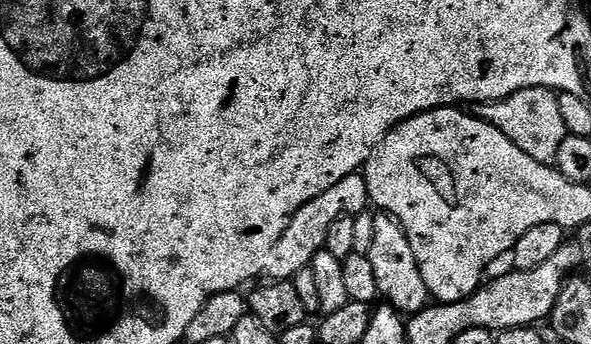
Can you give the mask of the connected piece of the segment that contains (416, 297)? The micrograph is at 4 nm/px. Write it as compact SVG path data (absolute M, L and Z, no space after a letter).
M375 212L374 222L376 228L372 238L372 251L368 256L372 263L372 275L376 275L378 297L402 315L418 313L426 308L431 296L424 283L424 275L420 275L416 255L412 255L412 243L408 243L408 235L402 224L389 213Z

